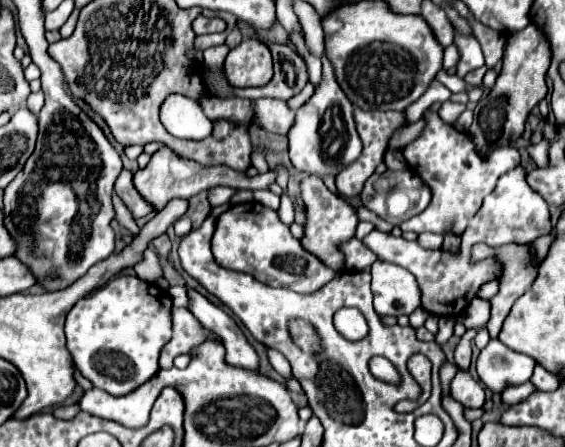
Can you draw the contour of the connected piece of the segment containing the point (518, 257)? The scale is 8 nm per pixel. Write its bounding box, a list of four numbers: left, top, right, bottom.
[471,243,539,337]

